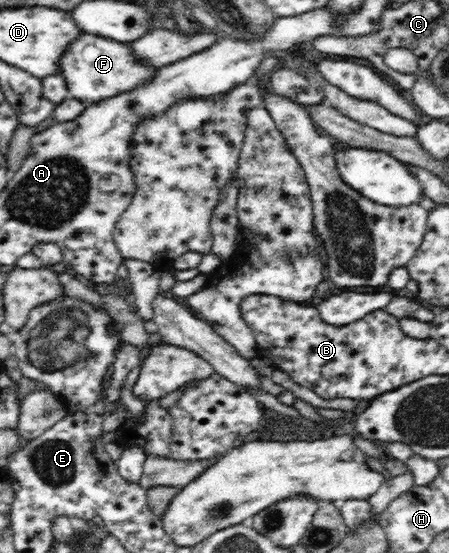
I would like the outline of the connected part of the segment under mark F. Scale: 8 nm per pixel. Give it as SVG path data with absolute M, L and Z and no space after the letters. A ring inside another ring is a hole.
M80 33L71 42L72 46L60 56L60 68L66 81L69 98L84 102L98 102L116 96L124 91L132 90L149 81L158 69L140 63L134 53L125 45L112 38L104 38L95 34Z

